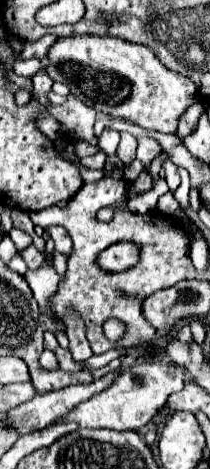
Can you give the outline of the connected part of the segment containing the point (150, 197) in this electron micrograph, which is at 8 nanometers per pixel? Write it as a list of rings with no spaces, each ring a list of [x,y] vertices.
[[[158,178],[156,186],[154,186],[150,192],[144,192],[144,194],[140,194],[140,196],[136,196],[136,198],[130,200],[130,212],[146,214],[146,212],[154,210],[158,198],[160,198],[162,194],[166,194],[166,192],[168,192],[168,184],[166,184],[166,180],[164,180],[164,178]]]

